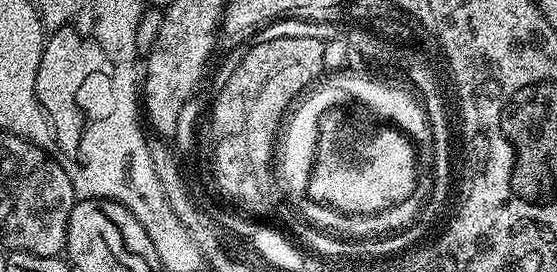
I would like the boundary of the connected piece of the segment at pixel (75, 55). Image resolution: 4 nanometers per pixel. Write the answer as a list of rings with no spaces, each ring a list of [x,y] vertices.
[[[64,35],[52,40],[44,56],[42,68],[38,68],[38,75],[35,76],[36,98],[42,98],[44,106],[48,108],[46,119],[52,126],[58,146],[64,146],[66,150],[74,150],[76,138],[80,132],[80,114],[74,106],[76,88],[86,74],[90,74],[92,70],[98,70],[100,66],[102,66],[102,54],[96,50],[96,47],[83,42],[80,36]]]

